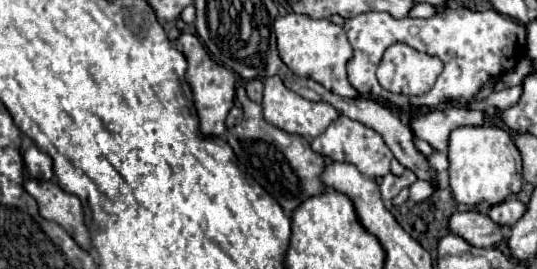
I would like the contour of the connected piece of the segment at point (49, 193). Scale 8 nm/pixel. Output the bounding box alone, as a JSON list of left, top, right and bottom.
[25,179,93,251]

